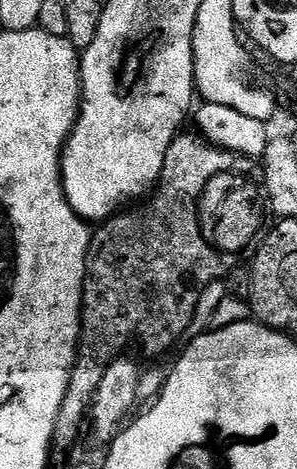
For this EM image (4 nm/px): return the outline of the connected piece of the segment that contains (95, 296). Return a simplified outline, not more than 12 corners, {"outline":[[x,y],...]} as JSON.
{"outline":[[177,135],[142,208],[92,233],[53,443],[106,365],[184,341],[261,249],[264,167]]}

